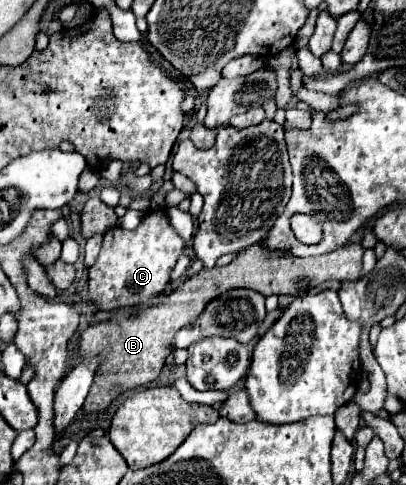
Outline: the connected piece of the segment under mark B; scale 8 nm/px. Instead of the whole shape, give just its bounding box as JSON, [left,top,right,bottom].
[78,243,362,415]

